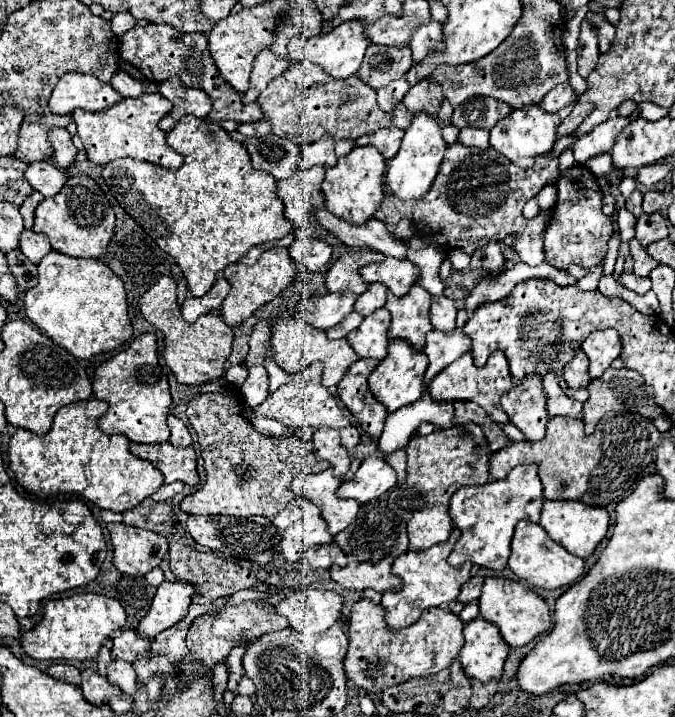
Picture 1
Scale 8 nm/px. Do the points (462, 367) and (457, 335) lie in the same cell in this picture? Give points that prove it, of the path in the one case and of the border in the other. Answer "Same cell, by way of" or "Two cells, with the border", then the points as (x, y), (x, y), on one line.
Two cells, with the border (427, 384), (431, 383), (431, 380), (443, 368), (455, 362), (465, 352), (471, 351)

